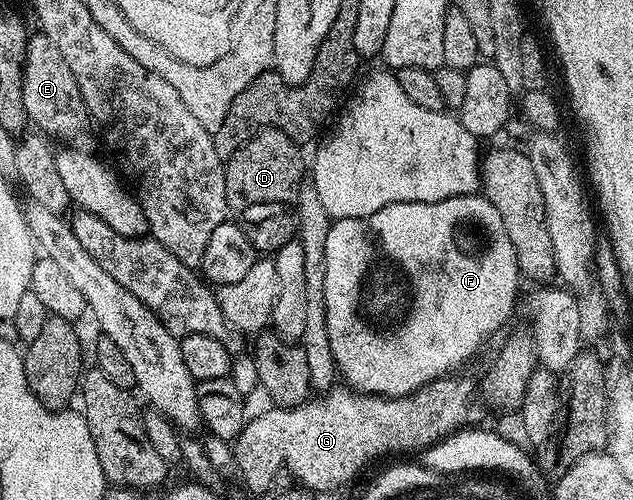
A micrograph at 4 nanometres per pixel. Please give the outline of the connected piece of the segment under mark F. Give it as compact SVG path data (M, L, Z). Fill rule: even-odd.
M483 194L445 198L441 202L401 202L377 210L377 214L335 220L325 238L323 265L323 305L327 308L325 326L335 367L338 375L347 379L344 380L346 387L372 396L412 396L418 388L434 384L436 380L462 369L459 367L510 318L521 281L517 250L513 242L509 242L505 222L501 222L501 210L497 210L497 206L493 206ZM462 224L476 228L487 239L483 249L472 256L466 256L455 241L455 228ZM390 259L403 271L411 287L407 312L391 312L383 296L371 304L366 286L359 284L370 268L381 279L389 279Z

